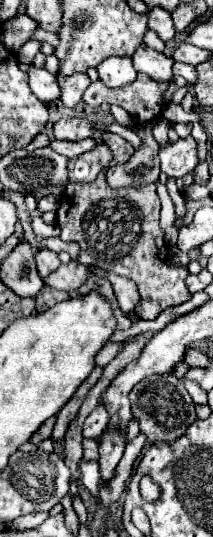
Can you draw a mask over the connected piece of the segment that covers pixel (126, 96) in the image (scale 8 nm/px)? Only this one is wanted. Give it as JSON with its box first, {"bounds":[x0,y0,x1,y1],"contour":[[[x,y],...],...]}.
{"bounds":[88,74,164,122],"contour":[[[138,74],[134,82],[120,88],[108,88],[102,80],[92,82],[88,88],[92,88],[90,98],[100,98],[106,104],[120,104],[138,122],[150,122],[162,112],[160,94],[164,86],[156,84],[154,80],[148,80],[148,76],[144,74]]]}

